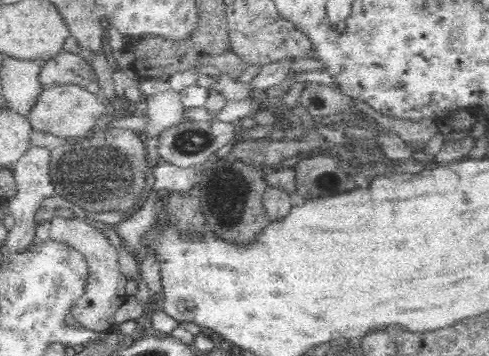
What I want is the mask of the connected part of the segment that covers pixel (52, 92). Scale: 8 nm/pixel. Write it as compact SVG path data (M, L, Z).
M52 84L42 88L26 118L34 130L68 139L86 137L103 115L107 112L101 95L95 95L79 84Z

